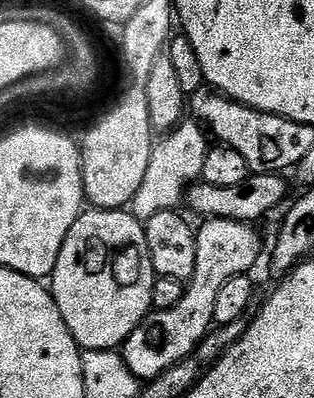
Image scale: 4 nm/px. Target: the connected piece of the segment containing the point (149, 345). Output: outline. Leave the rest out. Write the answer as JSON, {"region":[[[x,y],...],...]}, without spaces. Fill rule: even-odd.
{"region":[[[218,217],[202,220],[200,224],[195,247],[195,275],[191,275],[186,284],[183,299],[170,309],[150,312],[125,340],[123,356],[127,367],[131,367],[142,382],[154,381],[163,371],[190,360],[200,350],[201,342],[214,328],[215,295],[219,295],[227,279],[253,271],[261,257],[261,237],[252,224]]]}

